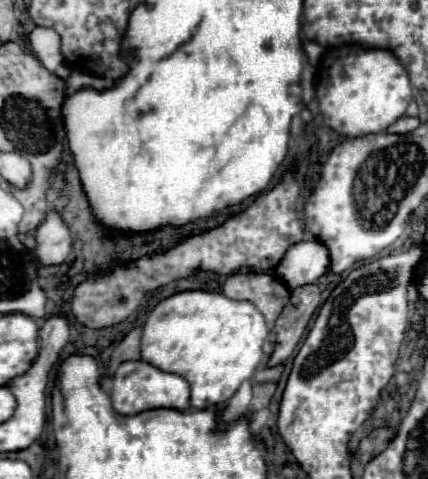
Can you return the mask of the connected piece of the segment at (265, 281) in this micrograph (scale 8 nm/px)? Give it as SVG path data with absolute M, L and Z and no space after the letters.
M257 272L233 274L225 280L223 294L233 300L251 302L265 316L271 330L271 342L273 342L275 320L289 298L289 290L285 294L285 288L281 282L277 282L271 274L257 274Z

